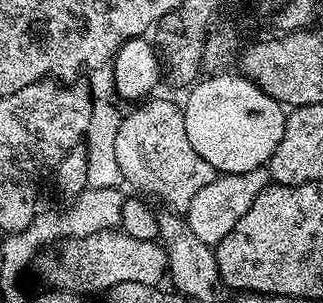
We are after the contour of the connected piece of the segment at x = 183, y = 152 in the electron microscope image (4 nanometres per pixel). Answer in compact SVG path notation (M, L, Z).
M147 99L122 117L122 125L116 137L116 159L127 185L139 188L147 197L159 196L170 210L184 210L196 198L204 186L215 178L215 170L188 142L188 130L184 130L184 114L179 105L170 100Z

